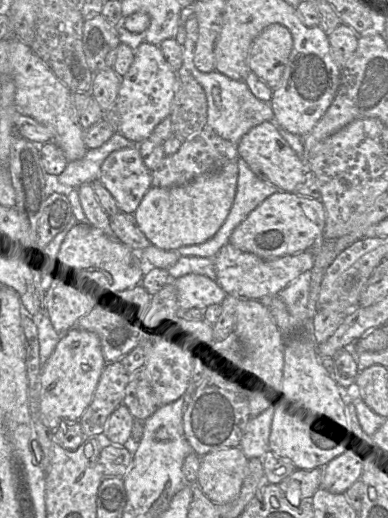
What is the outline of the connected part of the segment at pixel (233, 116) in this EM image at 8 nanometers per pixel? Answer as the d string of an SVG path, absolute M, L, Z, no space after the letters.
M196 17L189 18L184 23L184 26L186 29L186 40L182 46L182 68L187 70L205 91L207 99L207 126L220 137L237 144L250 129L265 121L269 121L275 126L279 134L288 142L295 153L303 160L304 146L302 137L292 134L281 127L274 119L274 113L270 103L256 98L249 90L245 81L232 80L216 70L203 73L195 67L194 50L198 39L198 21Z

